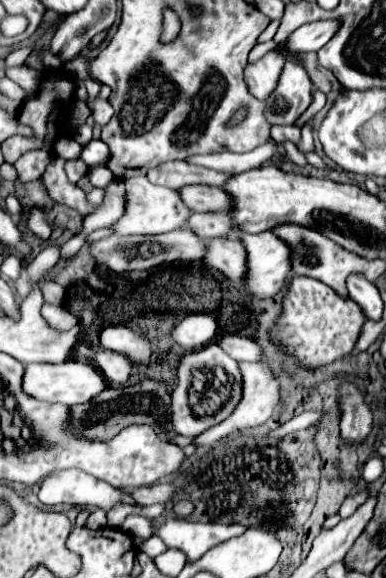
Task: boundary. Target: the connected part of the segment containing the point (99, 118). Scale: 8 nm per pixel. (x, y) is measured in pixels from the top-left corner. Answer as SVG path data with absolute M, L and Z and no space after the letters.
M88 77L88 80L84 80L86 88L88 88L88 108L92 110L92 118L96 124L100 126L106 126L110 122L110 118L114 116L114 108L110 106L108 100L102 100L98 98L100 94L100 84L94 82L91 77Z

